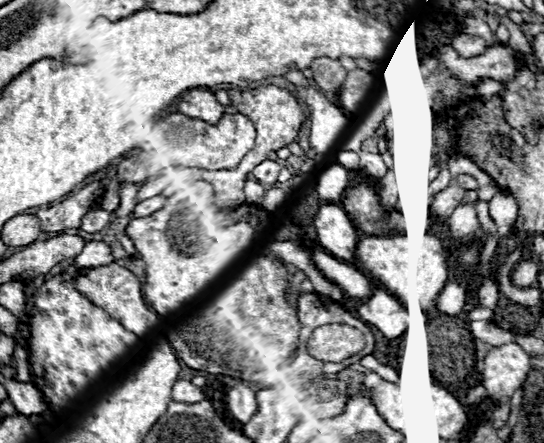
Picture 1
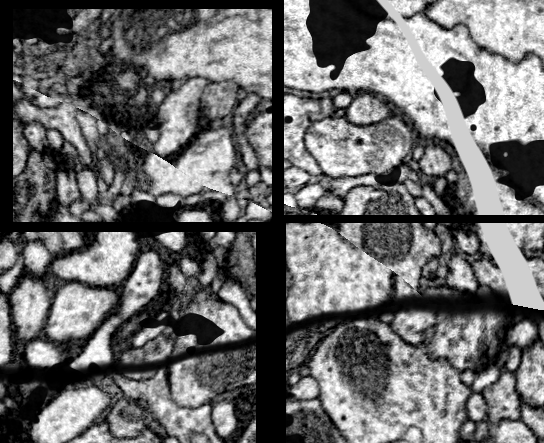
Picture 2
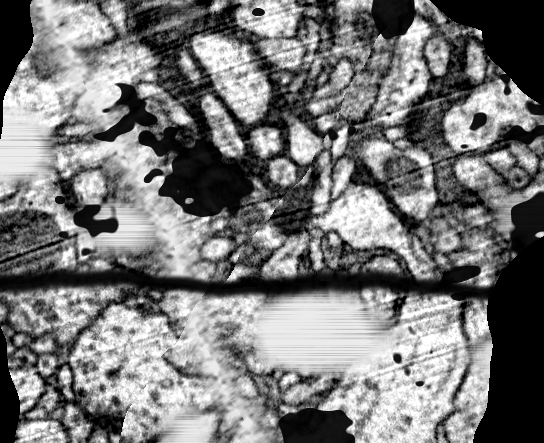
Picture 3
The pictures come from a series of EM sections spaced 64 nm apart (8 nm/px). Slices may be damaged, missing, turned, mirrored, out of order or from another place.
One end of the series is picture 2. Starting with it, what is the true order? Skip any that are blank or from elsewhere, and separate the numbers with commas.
2, 1, 3

